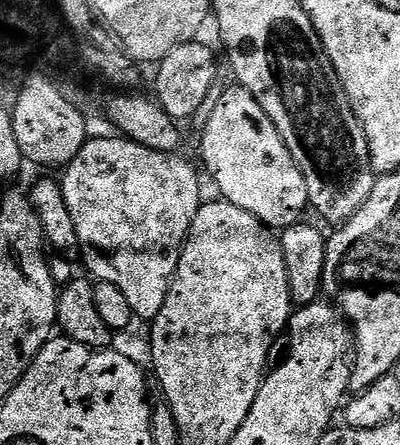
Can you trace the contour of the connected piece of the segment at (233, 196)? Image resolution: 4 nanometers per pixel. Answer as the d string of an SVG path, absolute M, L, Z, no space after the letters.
M233 87L218 99L201 137L201 157L221 192L218 194L274 230L298 224L310 208L307 183L273 120L243 88Z

